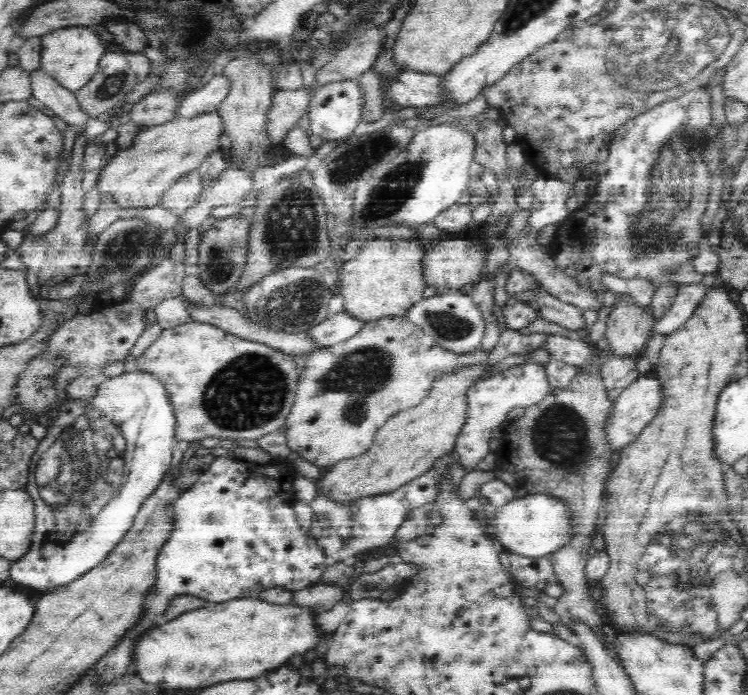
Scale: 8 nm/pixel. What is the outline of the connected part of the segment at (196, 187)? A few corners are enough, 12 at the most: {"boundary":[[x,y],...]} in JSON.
{"boundary":[[192,170],[162,194],[160,205],[182,215],[203,192]]}

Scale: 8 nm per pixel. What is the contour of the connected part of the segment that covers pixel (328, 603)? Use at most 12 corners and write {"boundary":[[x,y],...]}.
{"boundary":[[318,582],[293,592],[291,604],[329,611],[345,595],[336,584]]}

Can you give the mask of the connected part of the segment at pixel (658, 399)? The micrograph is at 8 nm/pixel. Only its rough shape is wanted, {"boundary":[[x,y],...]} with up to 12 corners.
{"boundary":[[640,375],[614,400],[606,441],[620,452],[658,414],[661,381]]}

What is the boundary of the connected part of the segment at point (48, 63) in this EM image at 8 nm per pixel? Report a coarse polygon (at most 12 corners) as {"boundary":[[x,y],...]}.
{"boundary":[[95,28],[44,33],[41,69],[76,94],[105,53]]}

